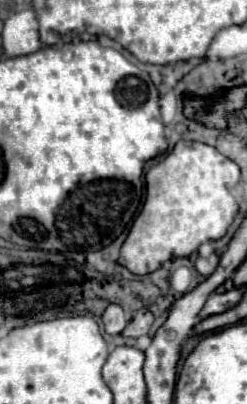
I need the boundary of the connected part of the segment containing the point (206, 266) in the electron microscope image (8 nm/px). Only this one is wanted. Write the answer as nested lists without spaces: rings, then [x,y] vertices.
[[[211,254],[211,256],[207,256],[207,258],[197,258],[197,262],[195,262],[195,268],[197,268],[197,272],[199,274],[203,274],[203,276],[209,276],[215,268],[217,268],[217,264],[219,264],[219,256],[217,254]]]

